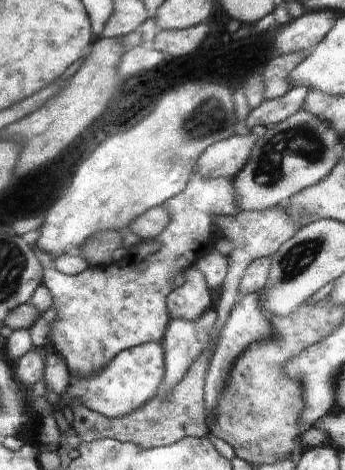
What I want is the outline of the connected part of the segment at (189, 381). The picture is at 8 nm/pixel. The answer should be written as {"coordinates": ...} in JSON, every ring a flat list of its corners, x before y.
{"coordinates":[[206,350,197,357,189,374,179,381,179,384,169,393,165,390,164,383,161,385,157,396,151,399,148,405,140,410,133,411,117,418,109,418,103,413,86,407,83,403,75,400,72,405,74,419,73,427,82,441,89,442,114,438,121,442,132,442,146,449,160,446,171,446,184,438,206,438,210,434,205,408,205,379,208,375,212,350]]}

